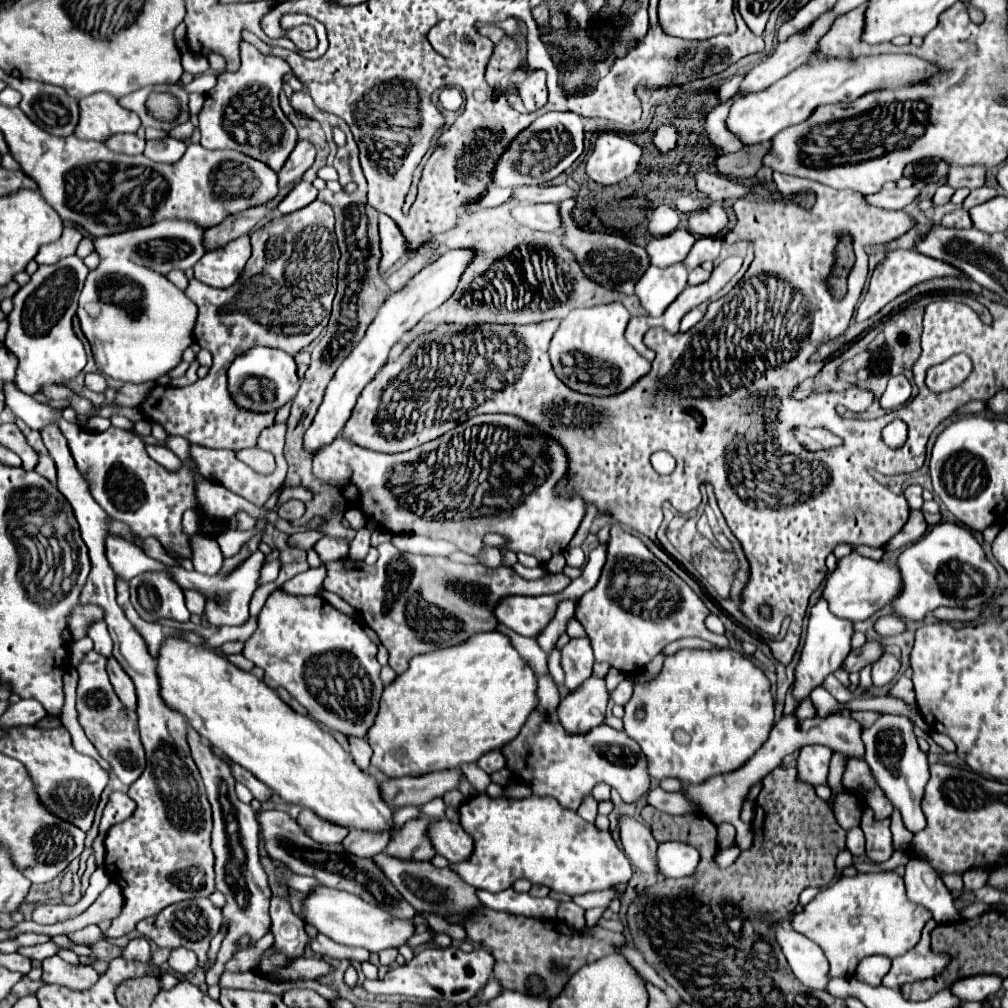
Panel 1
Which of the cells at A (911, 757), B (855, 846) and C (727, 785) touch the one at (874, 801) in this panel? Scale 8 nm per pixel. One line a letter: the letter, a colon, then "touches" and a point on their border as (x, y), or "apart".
A: touches (878, 784)
B: apart
C: touches (855, 757)

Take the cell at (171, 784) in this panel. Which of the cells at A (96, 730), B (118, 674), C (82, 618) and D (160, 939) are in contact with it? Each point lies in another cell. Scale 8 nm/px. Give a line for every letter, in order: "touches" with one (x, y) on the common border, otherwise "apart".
A: touches (142, 745)
B: touches (129, 678)
C: touches (94, 604)
D: touches (171, 904)

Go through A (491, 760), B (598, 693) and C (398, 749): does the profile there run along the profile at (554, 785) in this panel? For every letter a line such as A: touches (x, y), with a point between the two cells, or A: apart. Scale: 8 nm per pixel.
A: touches (503, 757)
B: touches (578, 732)
C: touches (519, 731)

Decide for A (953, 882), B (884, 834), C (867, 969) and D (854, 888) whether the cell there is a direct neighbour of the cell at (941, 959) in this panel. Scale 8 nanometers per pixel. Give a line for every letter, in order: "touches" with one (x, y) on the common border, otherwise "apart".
A: apart
B: apart
C: touches (887, 971)
D: touches (916, 942)

